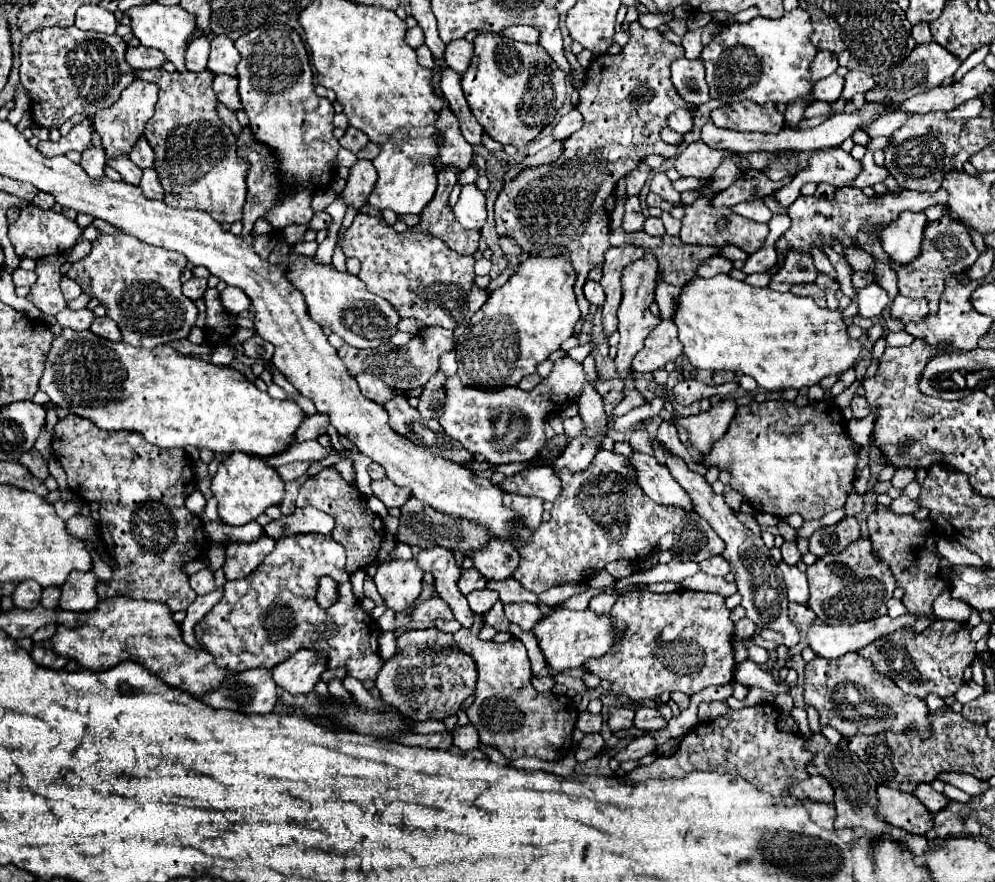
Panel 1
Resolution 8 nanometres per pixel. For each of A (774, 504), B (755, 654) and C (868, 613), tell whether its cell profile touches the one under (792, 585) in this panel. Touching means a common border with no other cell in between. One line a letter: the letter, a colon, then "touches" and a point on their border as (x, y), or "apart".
A: apart
B: apart
C: touches (808, 587)

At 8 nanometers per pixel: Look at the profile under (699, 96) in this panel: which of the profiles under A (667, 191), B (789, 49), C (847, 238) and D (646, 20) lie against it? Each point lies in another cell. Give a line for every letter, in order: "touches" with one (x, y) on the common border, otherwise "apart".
A: apart
B: touches (704, 77)
C: apart
D: apart

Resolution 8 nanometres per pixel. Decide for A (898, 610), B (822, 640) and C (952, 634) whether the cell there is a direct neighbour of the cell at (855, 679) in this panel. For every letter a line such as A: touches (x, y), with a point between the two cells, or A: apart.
A: apart
B: touches (836, 658)
C: touches (889, 677)

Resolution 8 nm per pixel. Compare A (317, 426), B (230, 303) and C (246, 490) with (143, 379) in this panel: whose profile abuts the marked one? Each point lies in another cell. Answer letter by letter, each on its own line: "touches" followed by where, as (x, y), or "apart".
A: touches (297, 428)
B: apart
C: touches (243, 452)

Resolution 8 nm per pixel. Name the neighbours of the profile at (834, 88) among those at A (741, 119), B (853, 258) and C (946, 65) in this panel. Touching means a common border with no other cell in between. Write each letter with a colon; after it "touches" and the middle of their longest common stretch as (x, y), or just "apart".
A: apart
B: apart
C: apart

